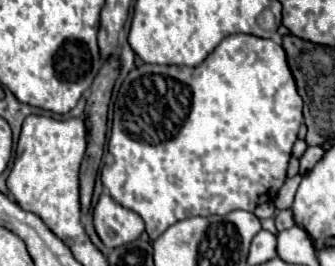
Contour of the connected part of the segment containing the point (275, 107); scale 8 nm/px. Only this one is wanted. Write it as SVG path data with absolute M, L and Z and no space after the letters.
M231 34L227 36L207 58L203 64L195 68L187 66L157 66L157 64L141 64L133 68L127 74L127 80L123 80L117 100L115 100L115 112L113 112L113 126L111 126L111 138L107 144L107 150L113 158L111 164L105 164L101 170L101 182L111 194L111 198L125 206L127 210L133 210L139 214L145 222L145 232L151 240L159 238L169 226L173 226L179 220L193 218L193 216L223 216L231 210L247 210L253 212L259 202L273 200L279 192L279 188L285 182L287 164L291 158L293 142L297 140L299 126L303 122L303 100L299 98L295 90L295 80L291 78L291 70L287 70L287 58L283 54L283 48L265 38L255 38L251 34Z

